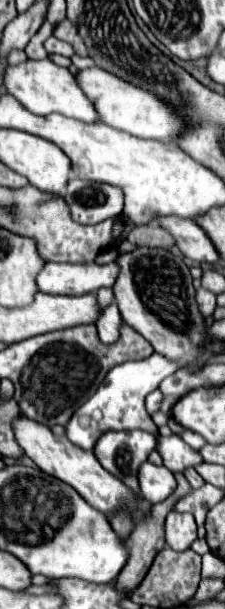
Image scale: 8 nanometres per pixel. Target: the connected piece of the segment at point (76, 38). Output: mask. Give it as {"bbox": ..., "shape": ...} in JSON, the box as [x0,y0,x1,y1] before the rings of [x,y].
{"bbox":[54,20,88,56],"shape":[[[62,20],[62,22],[54,28],[54,36],[60,38],[60,40],[64,40],[64,42],[70,42],[70,44],[74,46],[74,50],[76,50],[78,56],[88,56],[88,48],[86,48],[84,40],[80,38],[76,24],[72,24],[70,20]]]}

